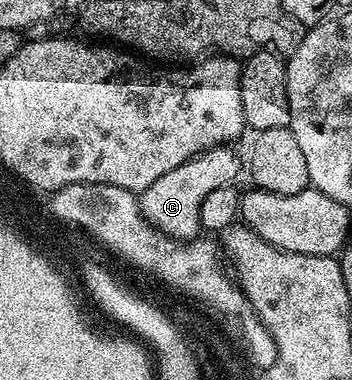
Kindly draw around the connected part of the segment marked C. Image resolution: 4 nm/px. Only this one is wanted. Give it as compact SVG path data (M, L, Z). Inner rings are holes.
M219 145L216 149L207 149L204 153L192 157L182 167L174 167L174 171L166 171L150 187L139 194L140 214L165 237L192 239L201 232L200 204L210 191L217 187L233 184L236 176L242 173L242 157L235 153L235 148Z

